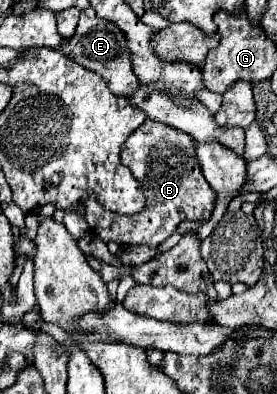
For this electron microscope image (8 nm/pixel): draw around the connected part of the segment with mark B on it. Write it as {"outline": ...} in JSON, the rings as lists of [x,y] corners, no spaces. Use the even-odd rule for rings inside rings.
{"outline":[[[146,120],[124,144],[120,152],[122,164],[126,164],[132,176],[142,184],[146,196],[146,208],[134,216],[114,216],[114,212],[104,210],[96,196],[84,196],[80,202],[84,206],[84,218],[102,242],[116,242],[118,246],[160,246],[184,220],[206,222],[214,210],[214,190],[202,176],[198,160],[194,156],[194,140],[182,130],[162,126],[154,120]]]}

